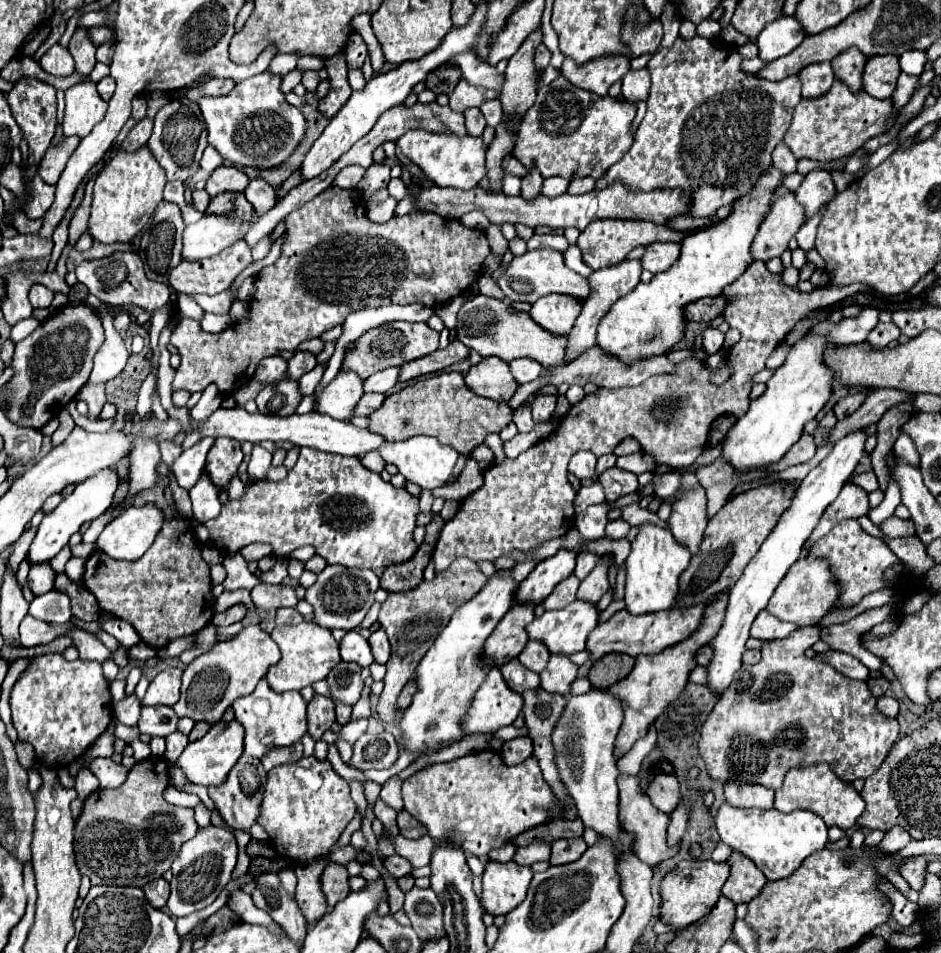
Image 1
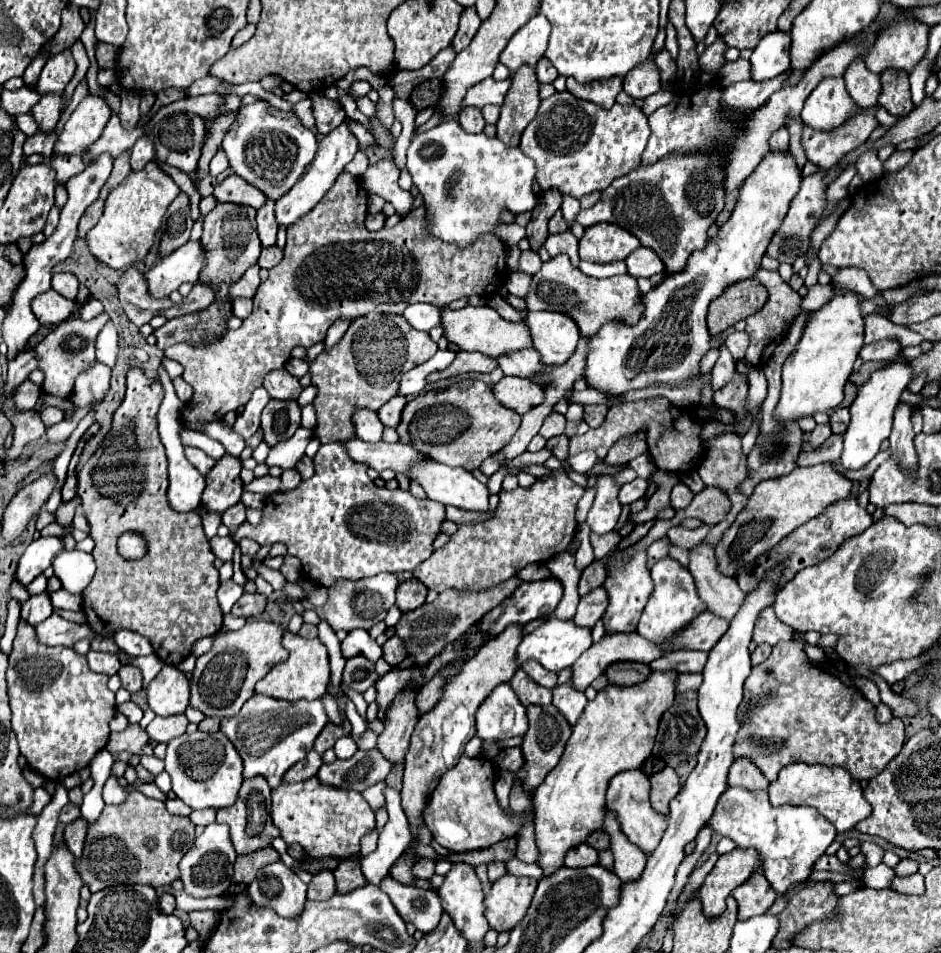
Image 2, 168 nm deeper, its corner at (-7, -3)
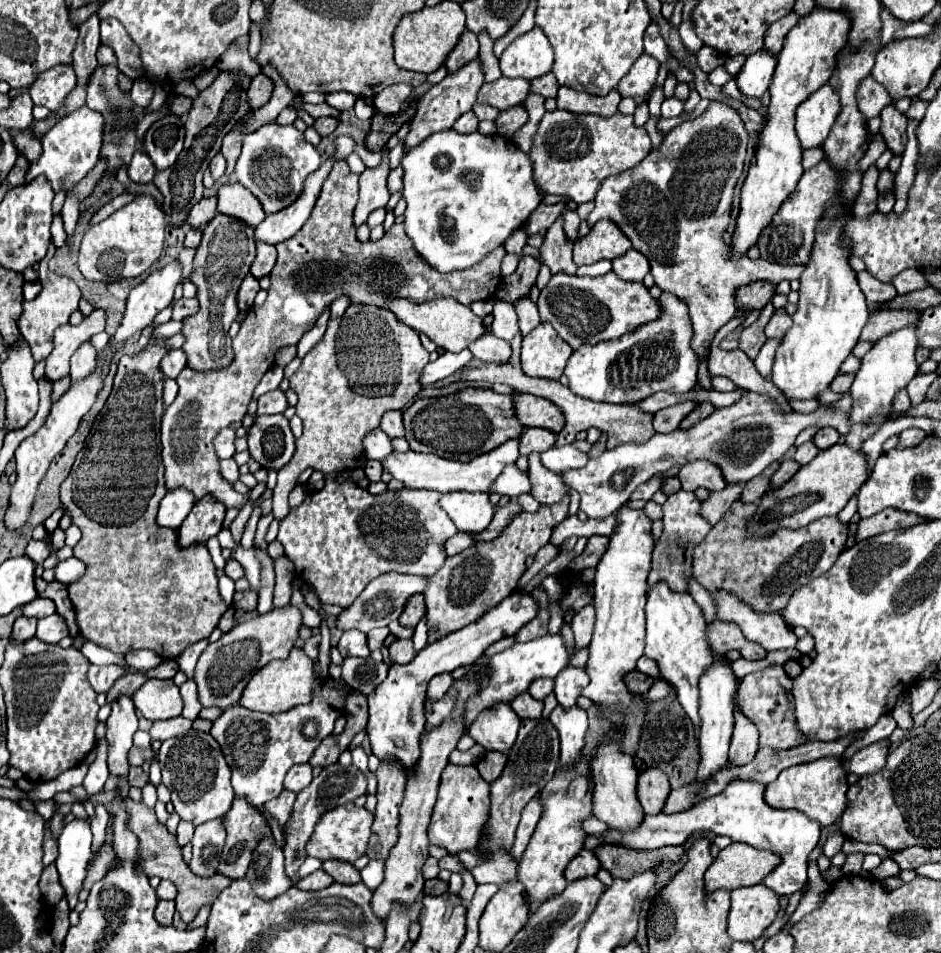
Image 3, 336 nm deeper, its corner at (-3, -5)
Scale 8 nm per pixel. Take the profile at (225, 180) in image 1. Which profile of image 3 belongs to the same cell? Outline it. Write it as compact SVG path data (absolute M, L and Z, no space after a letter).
M228 183L218 189L218 211L246 221L252 227L262 223L266 217L260 203L256 203L256 197L244 191L240 183Z

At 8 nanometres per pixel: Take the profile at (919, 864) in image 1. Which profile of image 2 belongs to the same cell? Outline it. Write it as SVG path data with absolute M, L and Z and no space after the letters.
M902 859L902 861L894 867L894 873L900 875L900 877L904 877L904 875L908 875L908 873L914 873L914 871L918 871L918 863L912 861L912 859Z

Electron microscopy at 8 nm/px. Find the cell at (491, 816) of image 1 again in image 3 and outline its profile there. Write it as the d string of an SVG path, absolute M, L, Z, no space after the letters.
M448 765L442 773L438 799L434 805L432 821L428 825L428 839L432 845L446 845L444 849L450 855L456 855L460 851L472 851L476 849L476 843L480 843L480 835L484 835L484 823L488 823L488 787L478 769L474 765Z

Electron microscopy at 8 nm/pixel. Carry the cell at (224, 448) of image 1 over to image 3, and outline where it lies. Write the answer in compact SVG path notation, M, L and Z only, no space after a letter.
M212 495L208 499L198 499L178 529L178 543L182 547L190 547L194 543L204 543L206 539L214 537L222 529L222 521L226 515L226 507L216 503Z

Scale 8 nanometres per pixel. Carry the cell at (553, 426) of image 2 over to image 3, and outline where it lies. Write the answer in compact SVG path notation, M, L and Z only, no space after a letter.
M526 429L520 437L520 455L528 455L530 451L548 451L556 441L556 433L548 429Z

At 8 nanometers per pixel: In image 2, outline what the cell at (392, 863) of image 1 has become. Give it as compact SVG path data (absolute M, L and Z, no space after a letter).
M418 859L412 869L418 879L430 879L434 875L434 861L432 859Z

